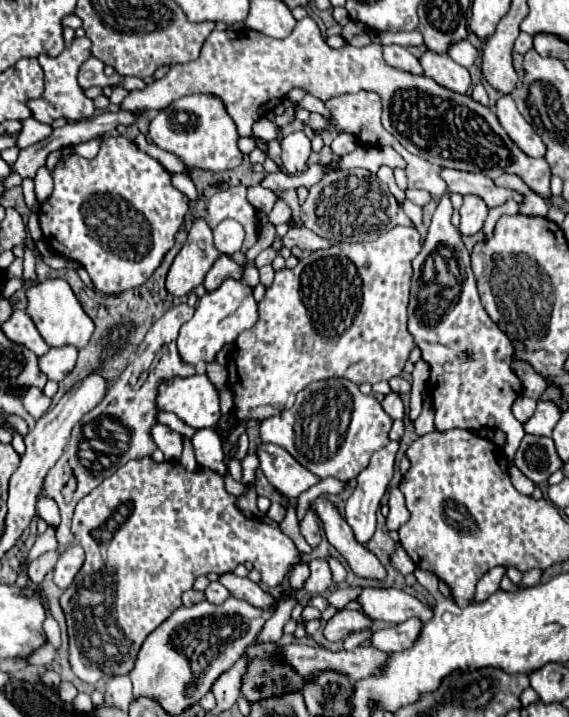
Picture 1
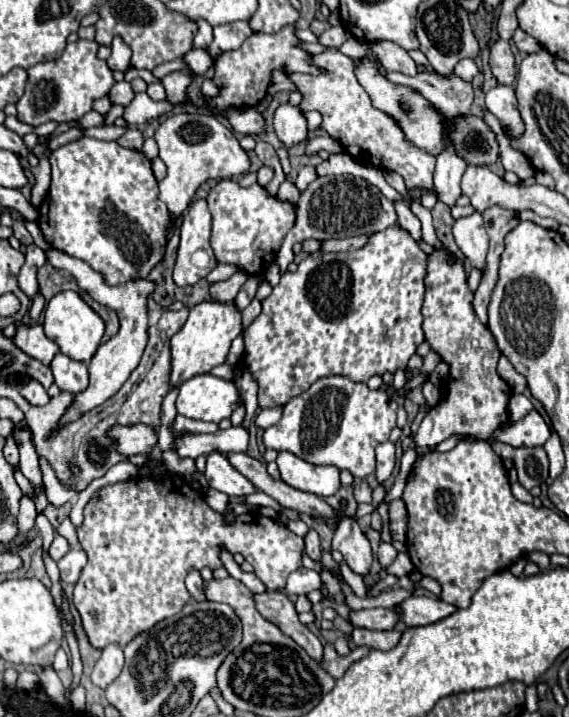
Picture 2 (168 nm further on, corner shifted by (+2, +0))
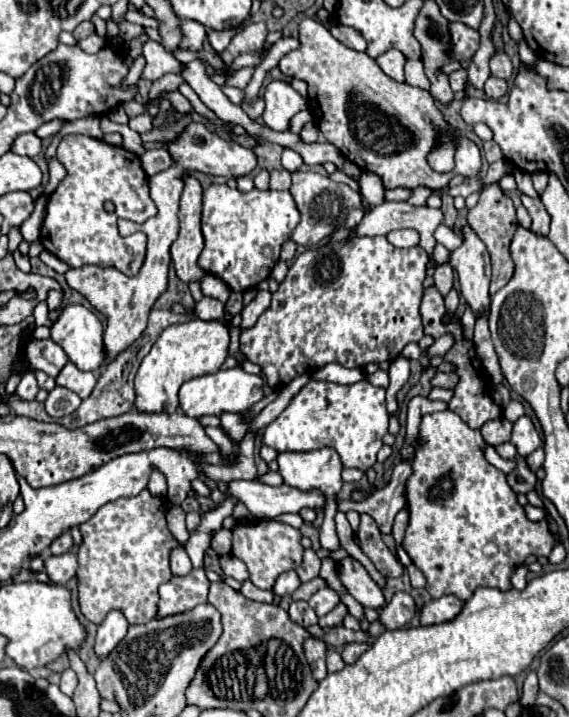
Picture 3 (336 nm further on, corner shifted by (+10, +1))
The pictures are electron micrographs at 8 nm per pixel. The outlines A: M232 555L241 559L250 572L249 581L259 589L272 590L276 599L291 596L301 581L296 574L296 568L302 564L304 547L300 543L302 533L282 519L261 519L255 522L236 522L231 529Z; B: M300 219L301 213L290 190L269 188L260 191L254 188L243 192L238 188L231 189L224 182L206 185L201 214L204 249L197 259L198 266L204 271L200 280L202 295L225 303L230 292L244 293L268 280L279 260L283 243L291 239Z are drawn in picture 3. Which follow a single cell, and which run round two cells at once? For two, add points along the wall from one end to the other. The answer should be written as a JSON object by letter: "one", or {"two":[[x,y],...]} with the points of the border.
{"A":{"two":[[294,570],[285,570],[272,583],[271,589]]},"B":{"two":[[204,274],[215,275],[230,291]]}}

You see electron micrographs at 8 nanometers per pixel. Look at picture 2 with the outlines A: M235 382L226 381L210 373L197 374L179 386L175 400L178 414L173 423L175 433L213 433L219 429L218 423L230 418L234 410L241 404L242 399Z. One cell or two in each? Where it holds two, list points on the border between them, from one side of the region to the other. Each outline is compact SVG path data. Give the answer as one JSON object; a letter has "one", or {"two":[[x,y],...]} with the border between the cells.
{"A":{"two":[[178,414],[180,413],[192,419],[214,421],[217,424]]}}

